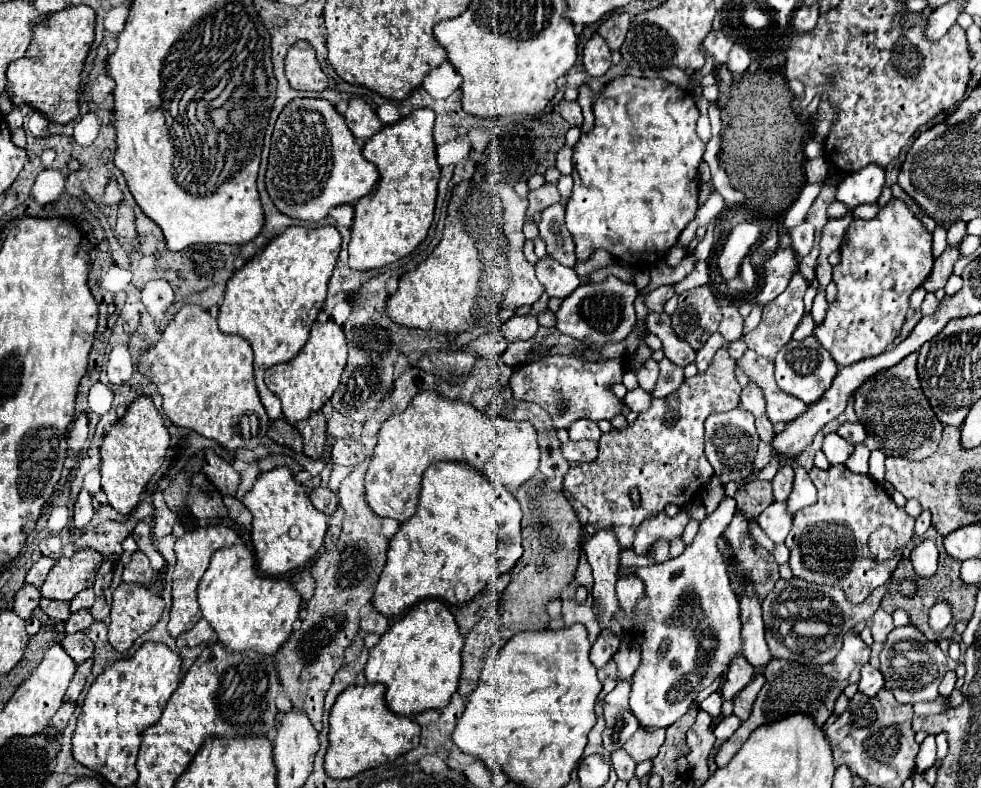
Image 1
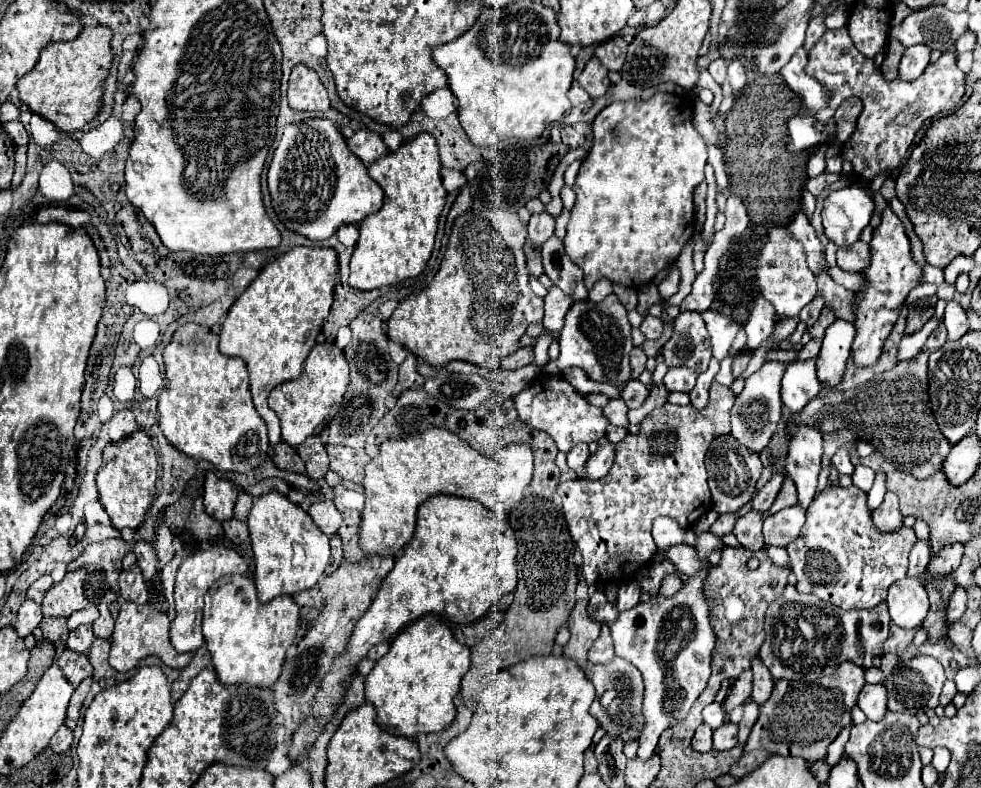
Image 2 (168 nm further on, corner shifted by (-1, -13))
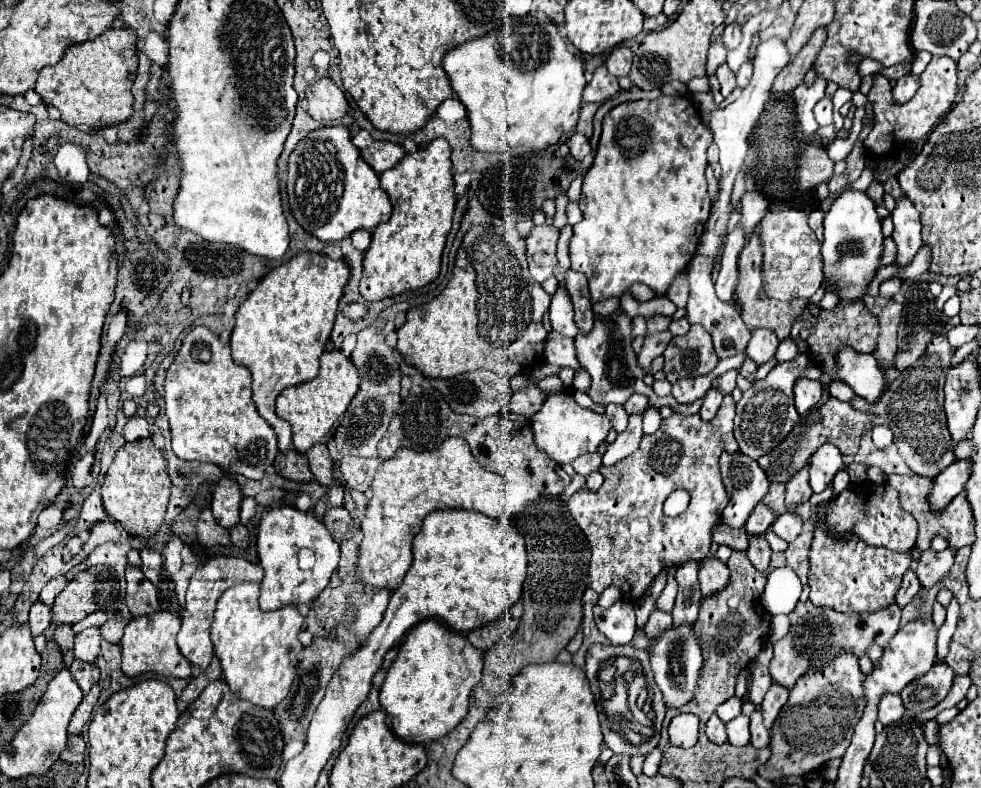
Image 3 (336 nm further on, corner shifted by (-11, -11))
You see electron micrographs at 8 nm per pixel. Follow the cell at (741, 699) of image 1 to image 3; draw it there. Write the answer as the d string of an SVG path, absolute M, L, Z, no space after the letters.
M755 709L755 713L751 715L751 745L757 749L769 745L769 731L763 727L763 717L759 709Z

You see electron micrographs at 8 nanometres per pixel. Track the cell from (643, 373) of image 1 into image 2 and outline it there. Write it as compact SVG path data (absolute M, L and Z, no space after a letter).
M629 381L621 393L621 397L625 399L625 403L629 405L629 409L637 409L645 403L645 399L649 397L649 387L643 385L641 381Z

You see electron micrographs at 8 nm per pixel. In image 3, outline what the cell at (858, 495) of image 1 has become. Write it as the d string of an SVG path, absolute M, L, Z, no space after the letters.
M815 529L809 551L809 587L811 603L841 613L867 613L895 603L901 577L911 565L911 555L885 547L873 547L857 535L835 539L827 529Z

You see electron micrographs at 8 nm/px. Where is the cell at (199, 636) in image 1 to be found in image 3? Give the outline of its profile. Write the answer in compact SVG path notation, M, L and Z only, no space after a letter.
M157 611L155 615L145 615L133 619L125 627L125 635L121 639L121 670L127 677L139 677L143 673L159 673L163 677L191 677L191 665L183 659L175 635L181 627L181 621L169 611Z

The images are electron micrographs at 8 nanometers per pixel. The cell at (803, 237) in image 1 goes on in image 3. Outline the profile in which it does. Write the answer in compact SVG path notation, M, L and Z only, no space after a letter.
M817 209L817 211L813 211L811 215L809 215L809 225L811 225L811 229L815 231L815 235L817 235L817 239L819 241L823 241L823 211L821 209Z

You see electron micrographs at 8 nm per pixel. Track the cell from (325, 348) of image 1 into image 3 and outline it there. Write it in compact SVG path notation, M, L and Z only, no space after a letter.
M333 349L321 355L321 371L313 381L289 387L277 397L275 413L291 425L295 451L307 453L315 443L327 443L333 437L335 429L343 421L347 405L359 389L359 383L361 379L351 359L345 357L341 351Z

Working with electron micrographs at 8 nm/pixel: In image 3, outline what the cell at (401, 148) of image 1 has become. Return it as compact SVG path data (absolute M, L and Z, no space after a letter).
M439 137L425 147L419 147L415 153L405 155L393 169L381 175L381 187L389 195L393 205L393 215L387 223L375 227L371 235L371 247L365 251L363 261L363 277L359 283L359 293L365 301L381 301L385 297L393 297L405 291L413 291L425 287L435 281L441 269L441 253L447 241L447 233L451 229L453 211L455 211L455 193L453 193L453 169L451 169L451 147Z

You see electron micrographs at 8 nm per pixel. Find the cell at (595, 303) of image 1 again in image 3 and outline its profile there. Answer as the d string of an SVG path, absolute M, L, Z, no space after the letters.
M609 315L607 321L595 321L595 327L591 329L591 335L577 335L575 337L577 347L577 359L579 363L589 371L593 383L591 383L591 399L601 405L617 403L623 405L633 393L643 393L649 397L649 393L655 393L651 387L643 383L643 371L639 371L639 365L635 363L635 351L631 347L631 319L623 315Z

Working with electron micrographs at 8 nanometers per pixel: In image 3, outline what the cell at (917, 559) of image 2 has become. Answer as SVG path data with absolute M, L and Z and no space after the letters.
M909 569L909 571L903 575L901 591L899 591L897 597L895 597L895 605L899 605L899 607L903 609L903 607L913 599L913 595L915 595L919 589L921 589L921 587L919 587L919 579L917 579L915 571Z

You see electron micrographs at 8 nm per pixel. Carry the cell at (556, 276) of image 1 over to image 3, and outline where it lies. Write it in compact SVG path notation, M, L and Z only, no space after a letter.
M557 289L557 293L553 295L551 307L549 307L549 317L551 317L553 331L563 333L567 337L575 337L579 333L579 329L575 327L575 321L573 321L573 303L565 289Z

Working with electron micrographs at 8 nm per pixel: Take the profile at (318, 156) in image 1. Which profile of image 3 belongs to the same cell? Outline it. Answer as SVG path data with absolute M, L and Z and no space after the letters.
M343 125L323 127L301 139L289 157L287 193L293 217L317 239L335 243L355 229L375 229L391 217L391 203L379 185L377 173L363 161L351 143L351 133Z

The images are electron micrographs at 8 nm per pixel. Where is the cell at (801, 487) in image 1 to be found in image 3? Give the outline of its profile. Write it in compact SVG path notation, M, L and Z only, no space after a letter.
M823 445L811 455L811 489L813 493L821 493L829 487L831 479L837 471L843 469L843 457L837 447Z

